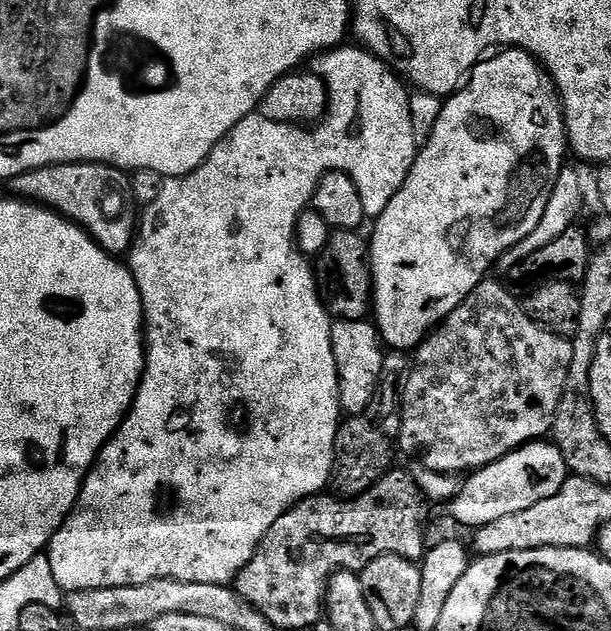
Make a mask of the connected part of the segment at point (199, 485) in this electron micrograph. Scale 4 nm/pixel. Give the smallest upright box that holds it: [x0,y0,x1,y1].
[48,45,420,592]

